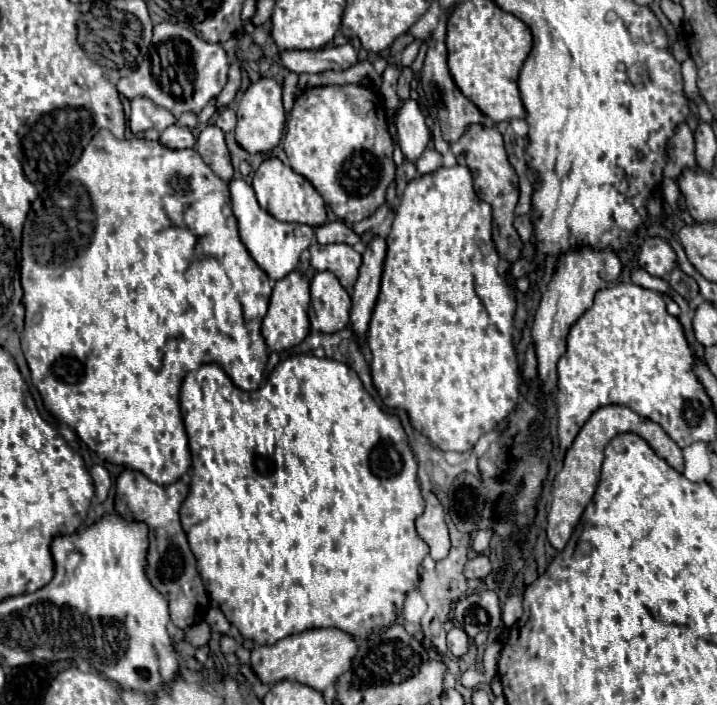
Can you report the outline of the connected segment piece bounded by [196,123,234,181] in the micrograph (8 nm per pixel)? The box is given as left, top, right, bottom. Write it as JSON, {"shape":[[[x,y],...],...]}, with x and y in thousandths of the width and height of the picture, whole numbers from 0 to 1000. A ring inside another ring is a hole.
{"shape":[[[298,174],[287,177],[285,186],[276,194],[273,203],[273,214],[279,217],[279,223],[312,254],[321,257],[324,254],[324,234],[321,234],[321,220],[312,203],[312,189],[307,180],[301,180]]]}

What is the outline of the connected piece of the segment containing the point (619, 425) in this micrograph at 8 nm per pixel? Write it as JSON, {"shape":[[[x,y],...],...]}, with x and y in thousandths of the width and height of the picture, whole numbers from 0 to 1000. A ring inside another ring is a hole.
{"shape":[[[845,574],[837,577],[826,586],[826,591],[815,600],[815,606],[809,609],[809,614],[803,617],[798,634],[789,640],[789,651],[787,651],[787,662],[784,668],[773,677],[773,694],[770,694],[770,713],[767,713],[767,725],[764,725],[764,767],[770,770],[773,779],[784,782],[801,753],[801,745],[809,739],[817,716],[823,713],[834,679],[837,679],[837,665],[840,665],[840,651],[842,651],[842,634],[848,631],[848,626],[854,620],[859,620],[862,614],[870,611],[881,611],[887,617],[893,617],[895,623],[901,623],[901,628],[915,640],[918,648],[929,651],[943,668],[954,668],[954,648],[951,648],[951,637],[926,614],[926,609],[907,597],[898,594],[893,589],[887,589],[884,583],[879,583],[870,574]]]}

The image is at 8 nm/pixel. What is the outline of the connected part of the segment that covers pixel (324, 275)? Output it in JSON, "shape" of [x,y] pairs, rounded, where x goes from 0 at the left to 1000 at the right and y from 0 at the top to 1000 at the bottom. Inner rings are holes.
{"shape":[[[460,384],[441,387],[432,401],[432,461],[449,472],[469,472],[485,461],[488,452],[488,418],[471,401]]]}

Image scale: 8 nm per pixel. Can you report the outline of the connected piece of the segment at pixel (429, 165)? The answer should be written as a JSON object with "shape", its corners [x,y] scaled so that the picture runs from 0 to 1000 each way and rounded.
{"shape":[[[594,211],[591,217],[589,217],[589,223],[583,226],[583,231],[580,231],[580,240],[591,248],[591,245],[603,245],[603,243],[608,243],[608,240],[614,240],[616,237],[616,220],[611,217],[611,214],[605,214],[605,211]]]}

